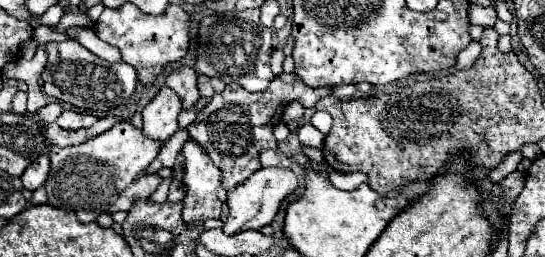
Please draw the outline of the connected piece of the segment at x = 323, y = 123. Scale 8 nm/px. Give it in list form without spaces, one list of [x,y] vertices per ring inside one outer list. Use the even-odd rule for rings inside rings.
[[[316,111],[311,118],[311,124],[320,130],[324,135],[328,135],[331,130],[333,119],[329,115],[324,118],[324,111]]]

